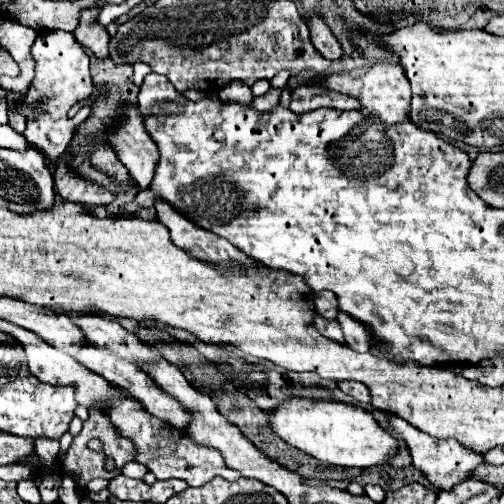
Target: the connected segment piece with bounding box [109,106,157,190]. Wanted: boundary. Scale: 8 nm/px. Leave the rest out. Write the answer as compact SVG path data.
M125 106L125 114L125 120L109 132L109 142L131 172L137 188L147 190L157 166L157 144L149 140L149 132L145 132L145 122L137 108Z

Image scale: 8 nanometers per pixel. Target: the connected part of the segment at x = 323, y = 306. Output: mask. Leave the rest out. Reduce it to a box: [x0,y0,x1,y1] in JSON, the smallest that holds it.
[315,290,337,318]

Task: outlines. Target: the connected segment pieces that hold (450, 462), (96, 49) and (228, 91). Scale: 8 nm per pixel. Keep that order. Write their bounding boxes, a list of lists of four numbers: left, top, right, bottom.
[[387,414,483,490],[73,8,109,58],[219,80,253,104]]

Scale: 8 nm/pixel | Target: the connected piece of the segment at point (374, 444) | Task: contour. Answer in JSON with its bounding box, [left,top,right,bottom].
[269,400,399,466]

